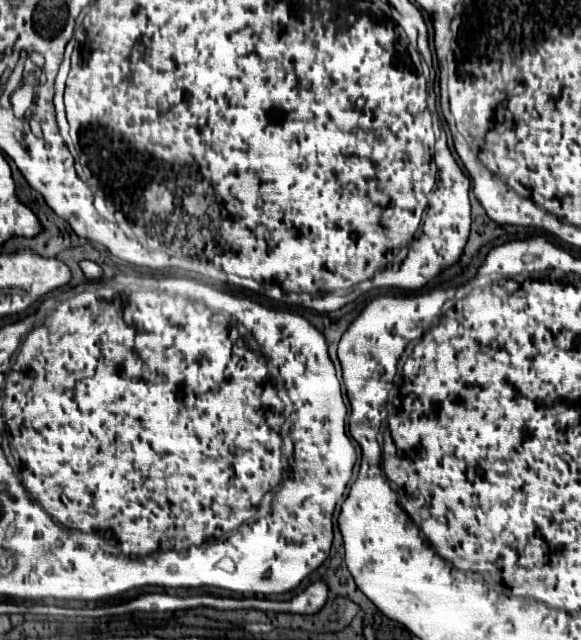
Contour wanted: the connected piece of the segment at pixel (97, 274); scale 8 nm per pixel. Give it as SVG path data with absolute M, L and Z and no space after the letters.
M82 260L82 262L80 262L80 268L82 268L82 272L84 272L86 280L90 280L90 282L98 282L98 280L104 276L104 272L102 272L102 266L98 266L96 262Z

